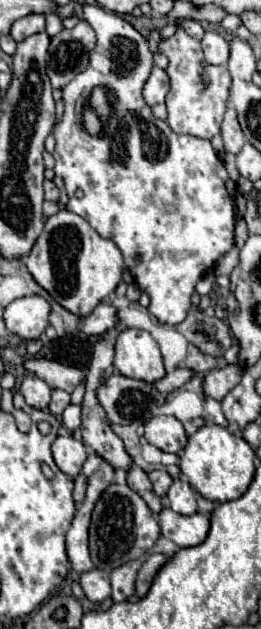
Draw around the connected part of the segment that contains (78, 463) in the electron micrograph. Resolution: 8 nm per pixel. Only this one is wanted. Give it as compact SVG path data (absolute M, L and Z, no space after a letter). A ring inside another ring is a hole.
M58 435L52 445L52 455L54 455L58 469L62 469L62 473L76 477L82 469L82 463L86 461L88 451L86 451L84 443L76 441L74 437Z

